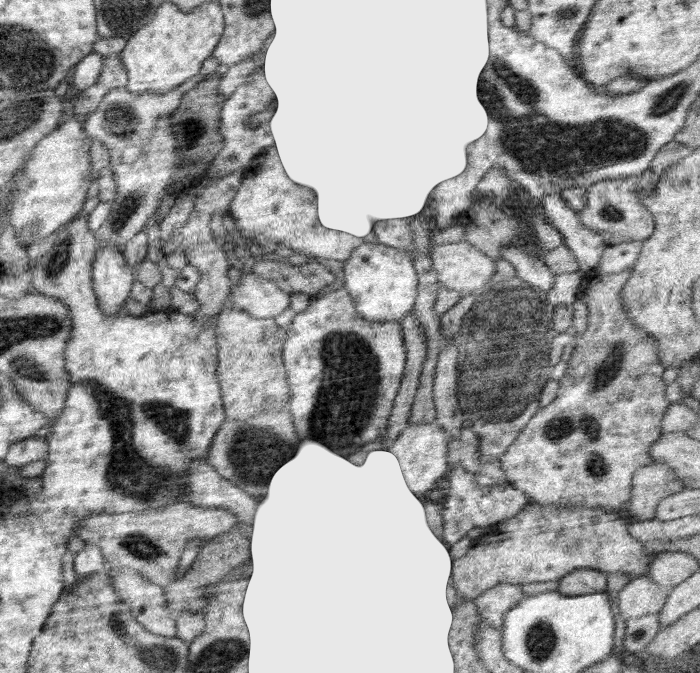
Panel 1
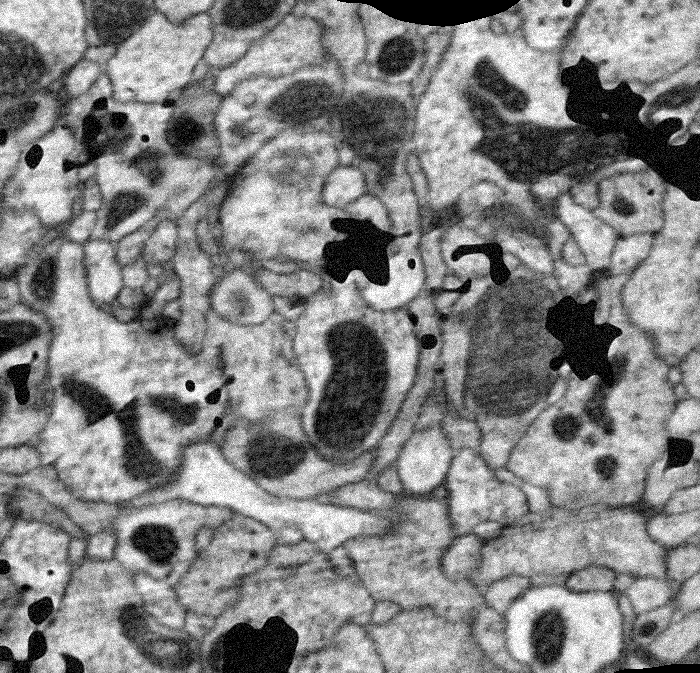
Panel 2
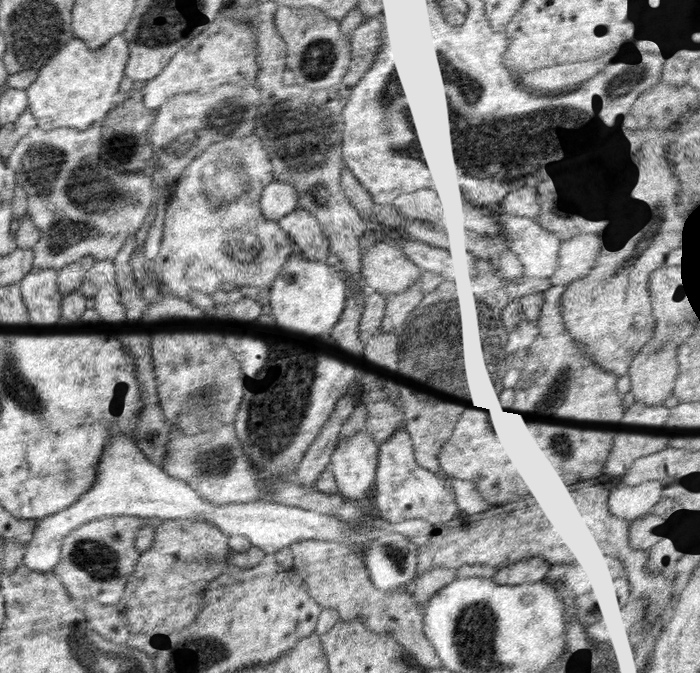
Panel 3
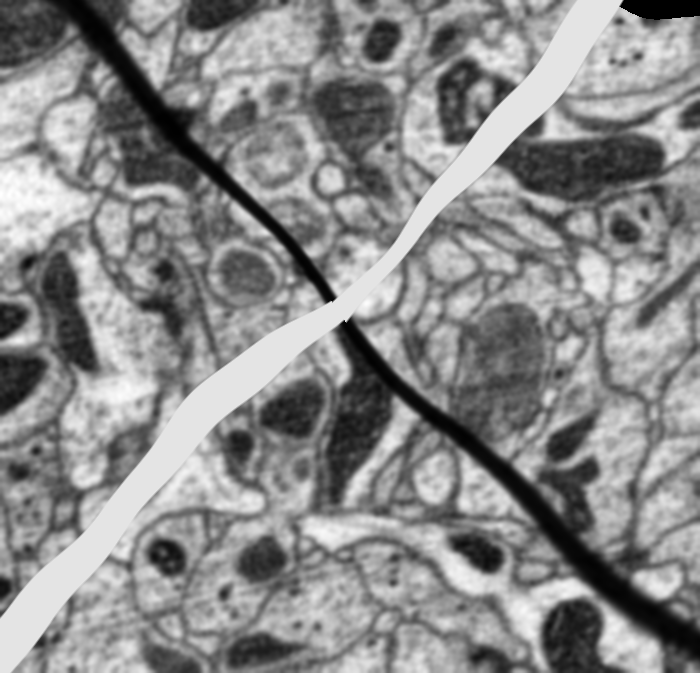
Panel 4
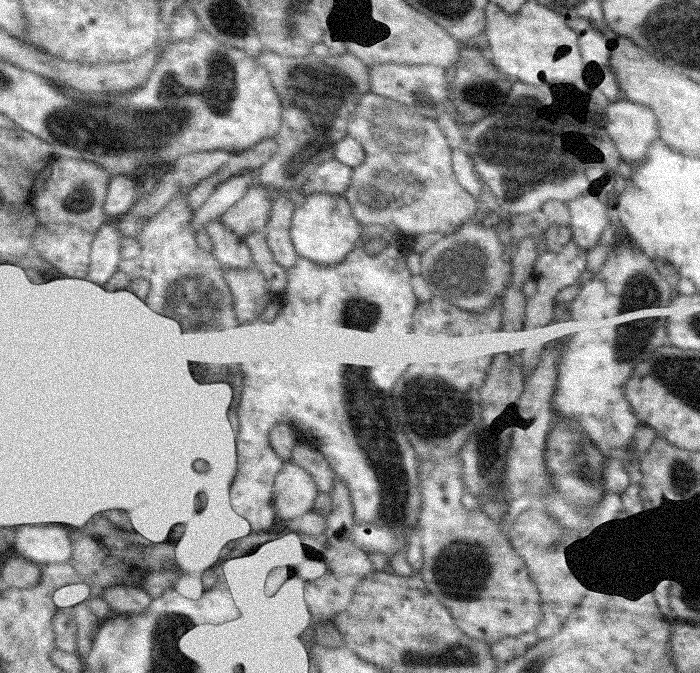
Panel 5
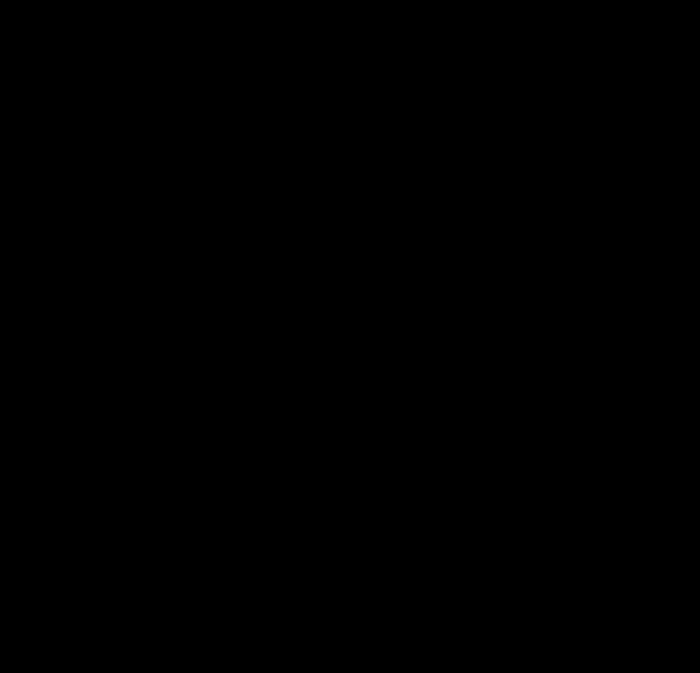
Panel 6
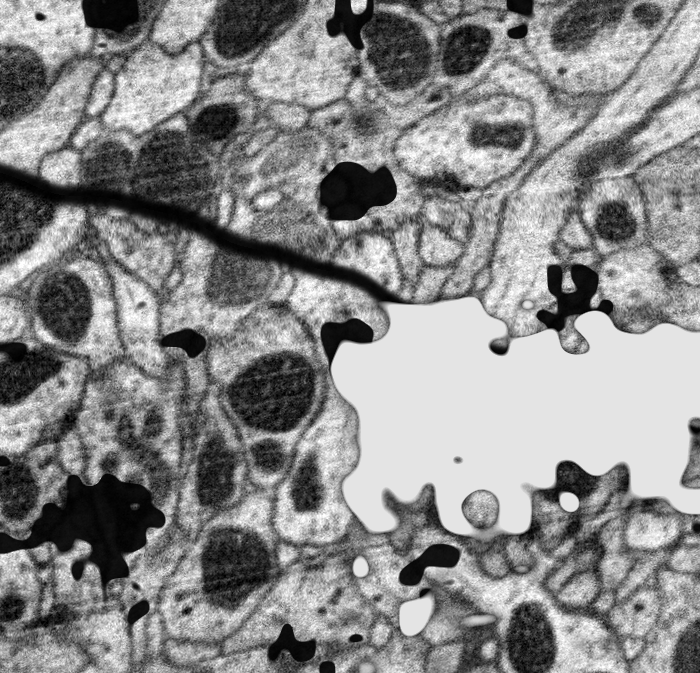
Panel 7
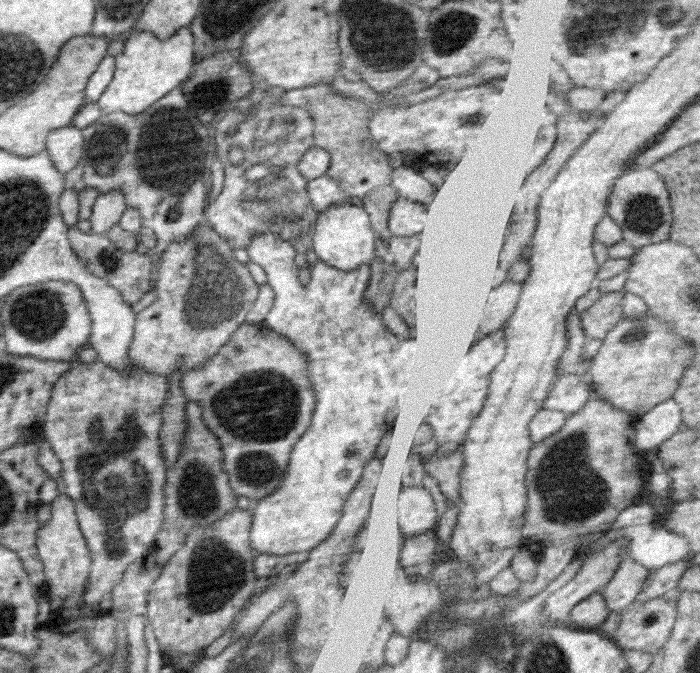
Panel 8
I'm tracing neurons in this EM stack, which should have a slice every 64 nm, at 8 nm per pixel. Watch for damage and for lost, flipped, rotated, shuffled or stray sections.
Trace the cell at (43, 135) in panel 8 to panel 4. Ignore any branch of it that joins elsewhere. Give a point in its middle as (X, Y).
(5, 122)

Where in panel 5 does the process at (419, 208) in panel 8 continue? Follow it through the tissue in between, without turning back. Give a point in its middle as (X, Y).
(250, 216)

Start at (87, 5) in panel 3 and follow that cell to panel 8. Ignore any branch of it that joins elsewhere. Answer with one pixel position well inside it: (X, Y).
(176, 4)

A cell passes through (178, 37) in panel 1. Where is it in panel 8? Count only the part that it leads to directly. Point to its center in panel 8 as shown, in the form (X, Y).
(146, 71)

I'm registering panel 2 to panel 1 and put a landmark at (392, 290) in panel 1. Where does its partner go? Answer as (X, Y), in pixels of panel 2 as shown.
(402, 284)

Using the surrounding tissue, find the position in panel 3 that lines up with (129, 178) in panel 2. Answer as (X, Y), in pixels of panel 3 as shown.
(65, 207)

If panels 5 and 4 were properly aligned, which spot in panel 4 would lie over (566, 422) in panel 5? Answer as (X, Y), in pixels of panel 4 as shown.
(135, 410)

